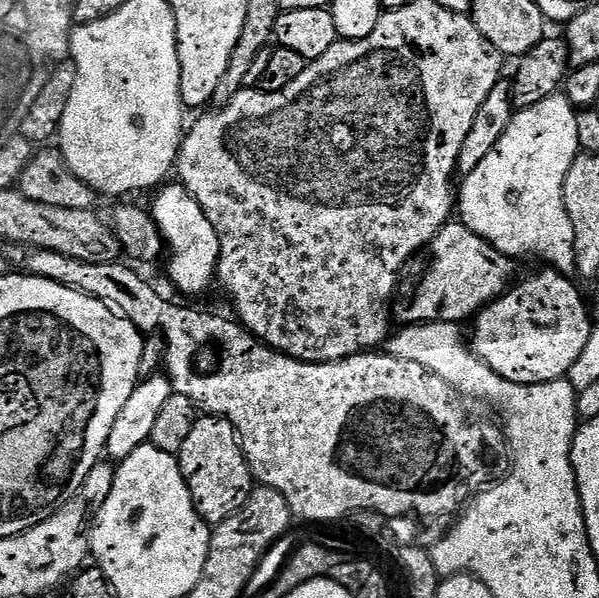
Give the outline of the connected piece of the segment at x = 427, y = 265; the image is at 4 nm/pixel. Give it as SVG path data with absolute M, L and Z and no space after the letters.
M449 222L428 243L423 252L412 257L398 284L394 297L394 316L404 326L413 324L454 324L460 320L471 321L477 312L494 303L504 295L513 283L512 275L516 272L517 261L499 250L490 242L486 242L474 230L470 230L463 222Z

